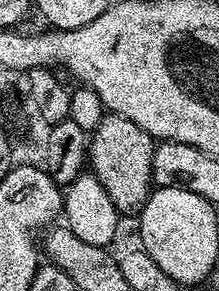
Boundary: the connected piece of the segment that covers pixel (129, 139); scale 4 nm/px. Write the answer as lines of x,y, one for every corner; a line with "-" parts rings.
113,112
104,114
90,134
87,154
90,170
103,184
118,212
130,212
149,198
153,187
154,146
154,139
139,125

